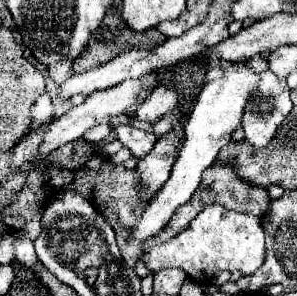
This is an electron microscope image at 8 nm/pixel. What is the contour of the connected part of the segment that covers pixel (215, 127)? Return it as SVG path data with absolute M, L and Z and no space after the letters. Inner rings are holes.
M241 60L241 62L227 64L221 80L213 80L213 82L207 82L203 86L203 90L197 98L197 104L195 104L195 108L191 110L191 114L185 122L185 142L183 142L183 148L181 148L181 152L179 152L179 156L173 164L171 176L165 182L165 186L149 200L145 212L141 214L141 218L137 218L137 224L131 230L131 238L125 242L123 260L131 270L135 268L135 264L137 264L141 252L143 252L143 248L141 248L143 242L157 236L169 224L173 212L179 206L183 206L185 202L189 202L189 198L193 196L193 192L197 190L197 186L201 182L203 170L209 168L215 162L219 150L231 140L233 130L241 124L243 108L245 108L249 96L253 96L253 90L257 90L257 84L259 84L259 72L255 72L247 64L247 60Z

